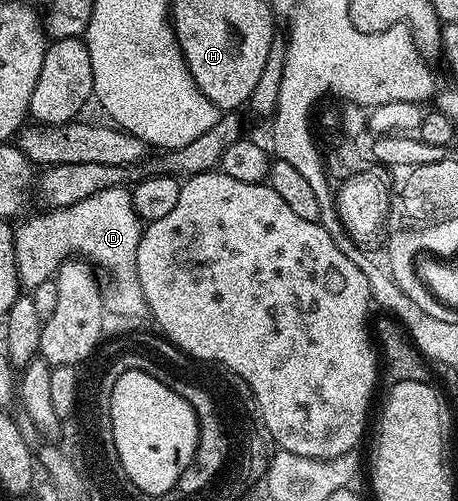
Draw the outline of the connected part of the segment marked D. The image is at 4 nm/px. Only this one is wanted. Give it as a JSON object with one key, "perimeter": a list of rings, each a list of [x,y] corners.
{"perimeter":[[[124,185],[117,187],[107,187],[99,190],[97,194],[90,195],[89,198],[82,199],[81,202],[72,204],[67,208],[52,208],[55,214],[55,238],[63,244],[63,254],[66,258],[81,255],[91,261],[96,267],[107,270],[113,280],[111,286],[104,287],[103,309],[111,314],[120,316],[132,316],[148,321],[151,317],[148,302],[145,301],[144,291],[141,290],[140,276],[136,274],[137,266],[137,246],[143,236],[145,227],[144,221],[140,219],[132,204],[131,191]]]}

